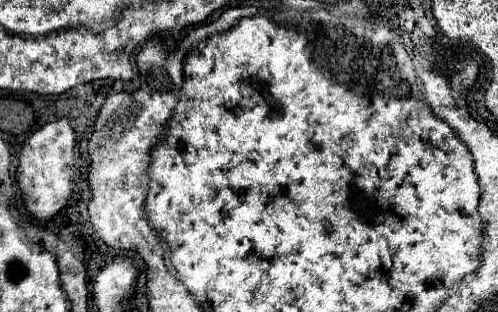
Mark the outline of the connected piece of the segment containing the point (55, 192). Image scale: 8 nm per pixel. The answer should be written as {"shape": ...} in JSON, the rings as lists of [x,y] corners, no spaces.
{"shape":[[[66,119],[46,123],[36,133],[32,133],[22,145],[18,157],[16,179],[26,199],[26,209],[39,222],[51,220],[60,209],[64,209],[80,183],[80,173],[76,169],[76,133]]]}

